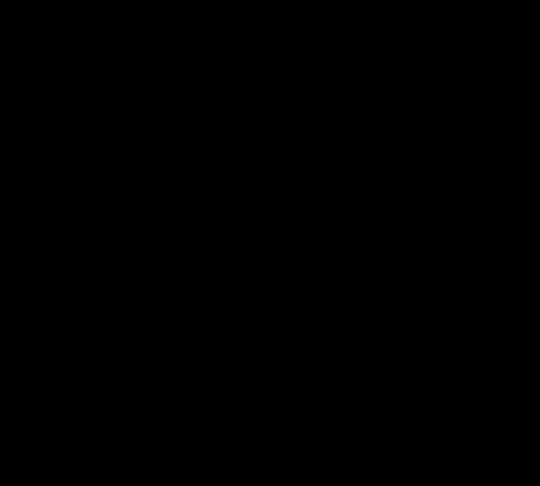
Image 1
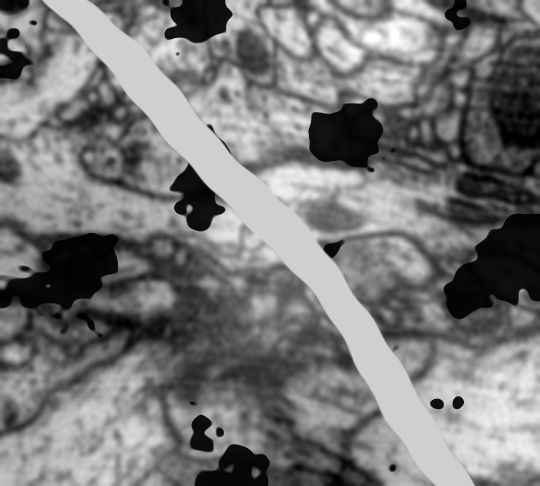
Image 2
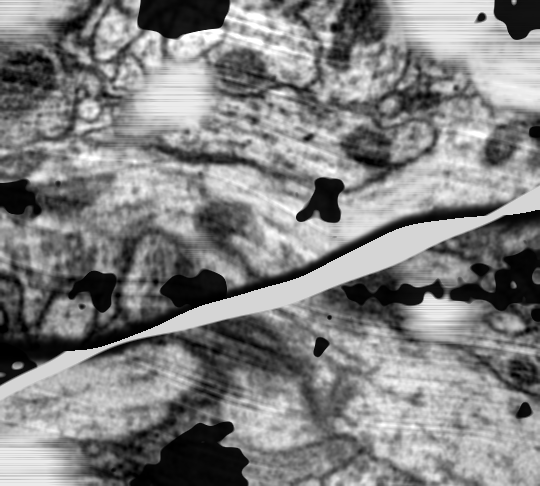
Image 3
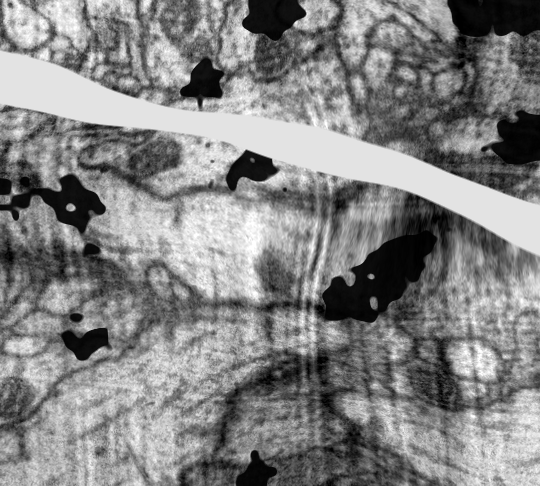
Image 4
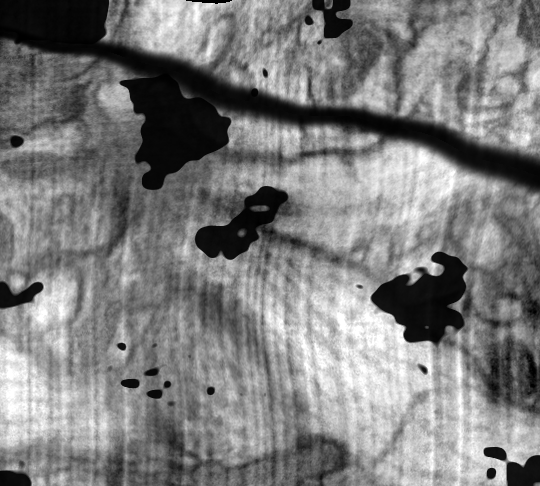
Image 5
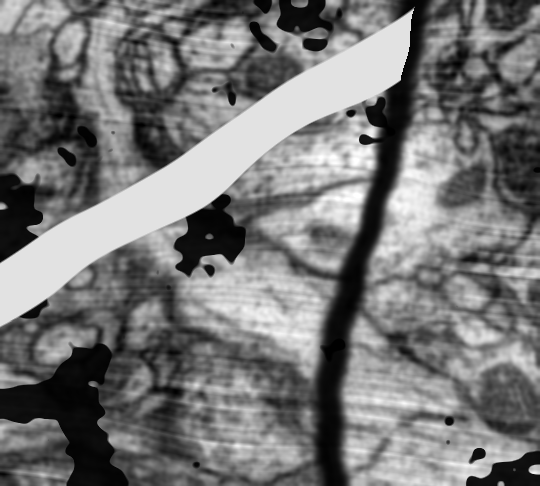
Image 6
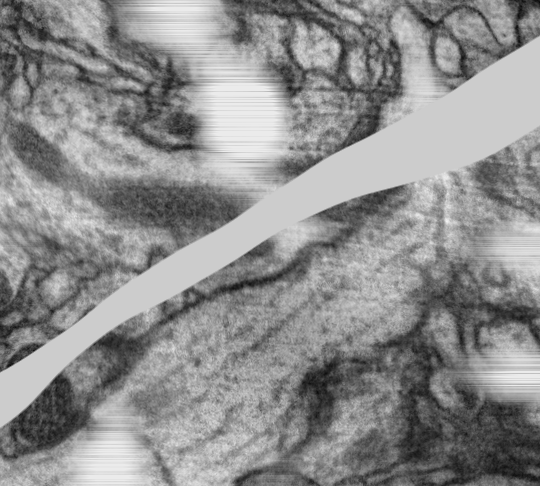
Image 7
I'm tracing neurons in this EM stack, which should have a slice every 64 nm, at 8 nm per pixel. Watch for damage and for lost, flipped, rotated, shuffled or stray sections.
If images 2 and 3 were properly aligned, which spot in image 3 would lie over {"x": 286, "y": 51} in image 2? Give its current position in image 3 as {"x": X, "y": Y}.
{"x": 196, "y": 53}

